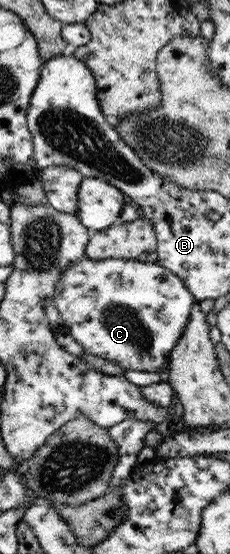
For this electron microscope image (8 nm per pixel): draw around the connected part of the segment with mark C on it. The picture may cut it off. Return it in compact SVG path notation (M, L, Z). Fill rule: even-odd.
M80 258L58 276L52 292L52 305L62 319L61 328L75 339L85 353L112 361L124 371L148 373L159 373L168 367L172 347L188 323L193 301L188 288L171 271L156 262L144 263L134 259Z

